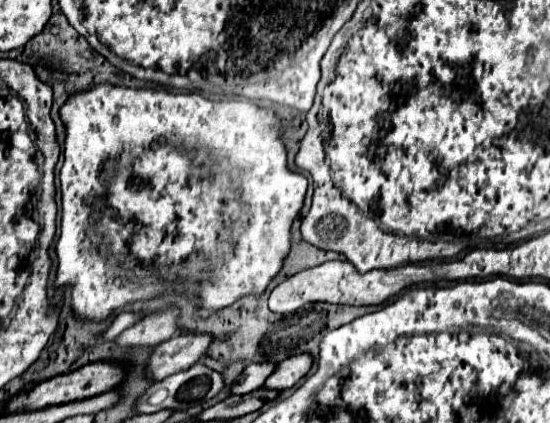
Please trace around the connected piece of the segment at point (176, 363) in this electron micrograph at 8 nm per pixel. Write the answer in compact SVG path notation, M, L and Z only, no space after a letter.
M186 333L174 335L172 339L160 343L148 361L148 375L160 381L168 375L180 373L190 365L198 363L210 347L210 333Z

